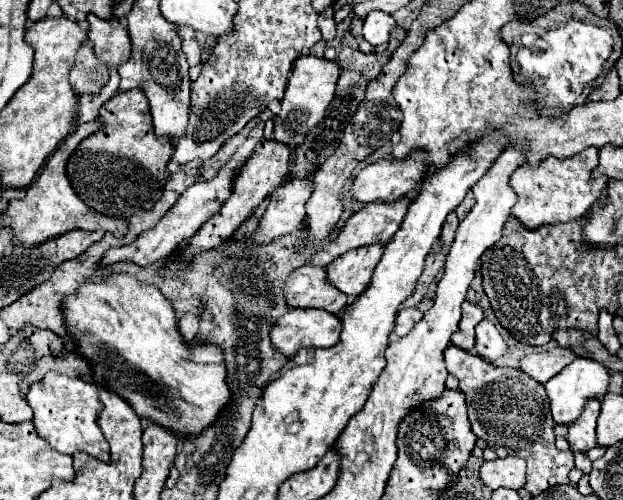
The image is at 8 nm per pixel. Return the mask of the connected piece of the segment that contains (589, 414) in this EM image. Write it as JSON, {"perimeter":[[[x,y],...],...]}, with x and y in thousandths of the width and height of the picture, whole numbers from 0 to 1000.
{"perimeter":[[[947,800],[941,808],[937,824],[931,828],[931,836],[915,848],[909,880],[915,884],[915,896],[921,904],[944,904],[947,896],[953,896],[960,888],[957,884],[957,836],[960,836],[960,828],[963,828],[963,804]]]}

